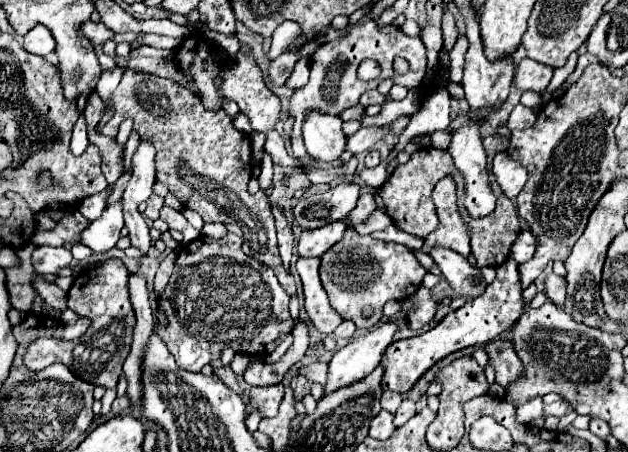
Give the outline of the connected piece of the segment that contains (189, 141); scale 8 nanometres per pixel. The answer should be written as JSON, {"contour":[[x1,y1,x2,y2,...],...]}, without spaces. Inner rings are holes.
{"contour":[[127,69,119,87,109,97,115,115,111,121,97,125,103,135,117,137,119,123,125,117,133,119,133,129,145,139,153,141,157,149,157,179,169,187,171,193,189,209,197,211,205,223,219,215,223,209,231,209,229,217,241,221,243,229,243,253,267,263,287,295,295,295,295,281,291,273,285,273,275,239,275,221,271,207,263,193,251,195,247,183,251,179,251,141,249,135,237,131,231,117,225,111,209,111,201,99,189,89,171,79,163,79,153,73]]}

